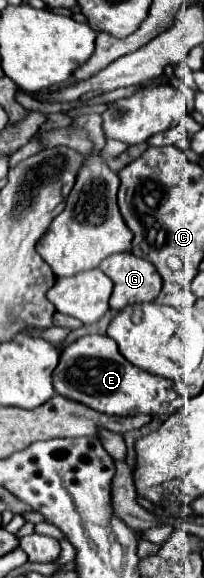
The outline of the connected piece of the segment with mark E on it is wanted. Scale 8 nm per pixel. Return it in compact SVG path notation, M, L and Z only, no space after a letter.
M86 335L68 345L60 353L60 363L54 369L54 389L72 401L78 401L104 415L170 415L178 411L184 401L174 383L156 377L144 369L136 369L108 335Z

